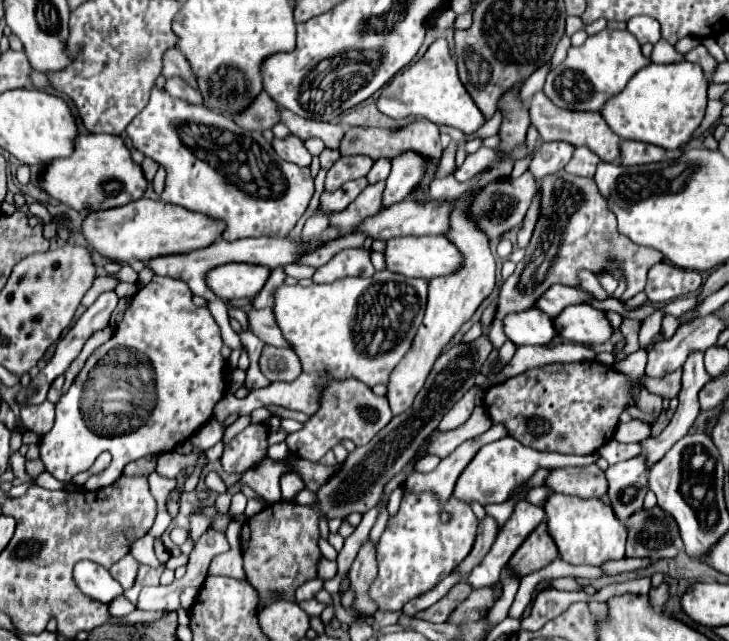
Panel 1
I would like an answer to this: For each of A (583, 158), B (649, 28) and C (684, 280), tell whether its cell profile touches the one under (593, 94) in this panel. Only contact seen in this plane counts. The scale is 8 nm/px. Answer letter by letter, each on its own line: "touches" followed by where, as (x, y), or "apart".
A: apart
B: touches (633, 36)
C: apart

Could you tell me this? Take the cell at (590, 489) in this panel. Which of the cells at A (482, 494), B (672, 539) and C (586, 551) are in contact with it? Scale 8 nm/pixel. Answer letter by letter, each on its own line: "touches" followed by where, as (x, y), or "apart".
A: touches (559, 467)
B: apart
C: touches (575, 496)

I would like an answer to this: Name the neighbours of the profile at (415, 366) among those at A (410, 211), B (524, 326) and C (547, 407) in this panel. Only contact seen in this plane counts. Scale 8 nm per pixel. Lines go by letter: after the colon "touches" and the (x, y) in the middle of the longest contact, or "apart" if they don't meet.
A: touches (450, 217)
B: apart
C: apart

